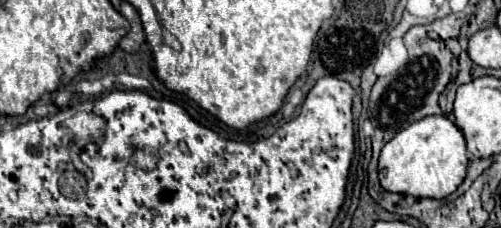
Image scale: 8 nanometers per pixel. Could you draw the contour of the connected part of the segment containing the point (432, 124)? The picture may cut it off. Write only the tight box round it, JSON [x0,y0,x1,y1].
[380,116,468,198]

